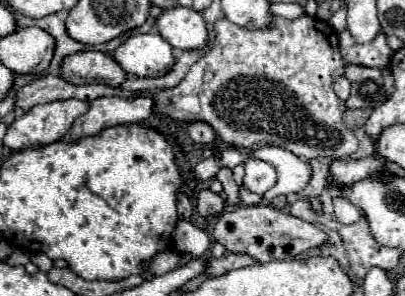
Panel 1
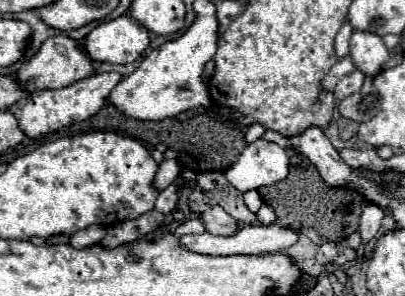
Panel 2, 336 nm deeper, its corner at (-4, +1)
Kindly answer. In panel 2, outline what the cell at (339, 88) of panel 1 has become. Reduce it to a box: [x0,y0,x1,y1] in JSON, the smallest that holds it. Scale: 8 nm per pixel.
[333,72,365,100]

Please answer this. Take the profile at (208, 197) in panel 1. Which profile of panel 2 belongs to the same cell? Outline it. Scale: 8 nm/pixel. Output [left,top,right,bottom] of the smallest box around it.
[189,172,257,224]

